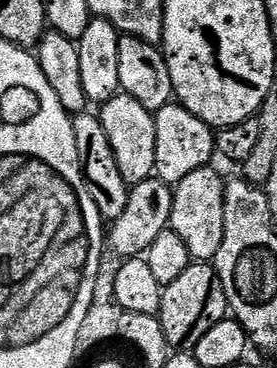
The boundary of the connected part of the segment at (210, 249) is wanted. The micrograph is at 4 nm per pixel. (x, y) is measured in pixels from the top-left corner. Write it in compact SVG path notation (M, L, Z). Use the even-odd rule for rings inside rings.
M209 166L194 170L194 174L186 174L182 182L174 185L172 194L172 219L170 227L186 242L186 250L190 250L193 261L212 262L218 254L218 246L222 246L222 234L224 233L224 186L225 177L220 177L215 172L215 167Z

